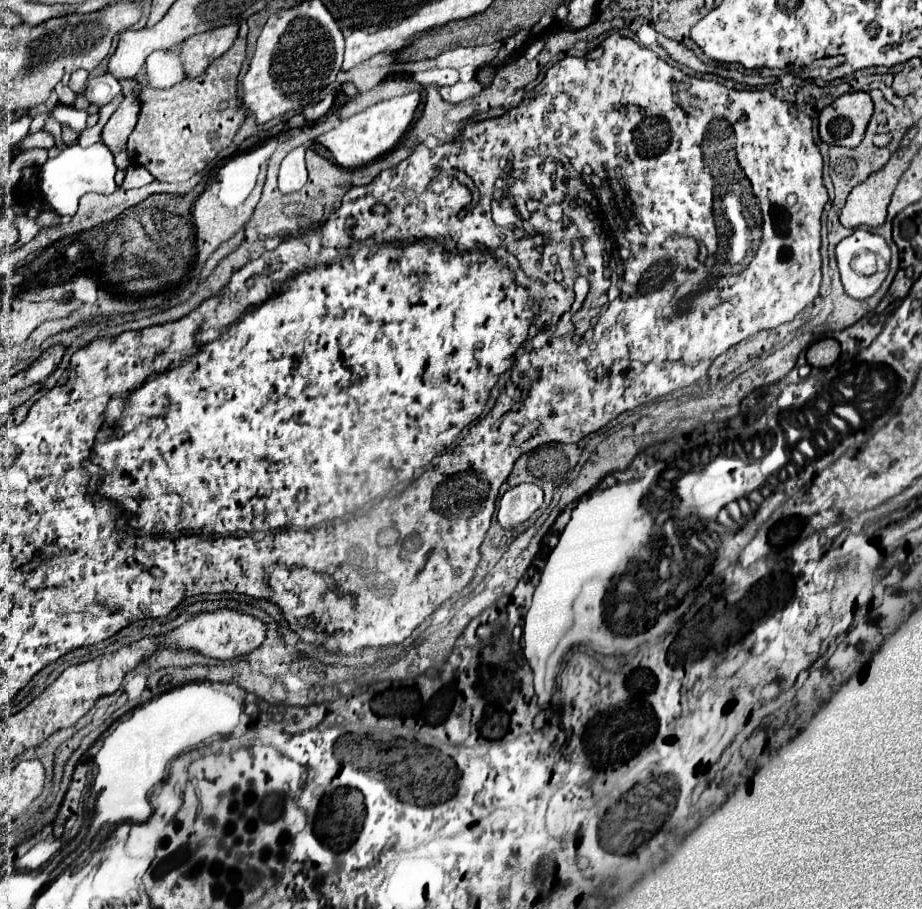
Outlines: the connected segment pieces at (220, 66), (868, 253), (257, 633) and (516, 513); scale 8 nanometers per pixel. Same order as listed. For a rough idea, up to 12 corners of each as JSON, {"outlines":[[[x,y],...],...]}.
{"outlines":[[[247,38],[167,90],[137,76],[129,160],[183,182],[233,142]],[[857,228],[837,248],[851,298],[873,296],[889,272],[891,250]],[[203,612],[163,636],[167,646],[227,660],[265,640],[261,620]],[[519,484],[499,502],[499,524],[511,530],[543,504],[537,484]]]}

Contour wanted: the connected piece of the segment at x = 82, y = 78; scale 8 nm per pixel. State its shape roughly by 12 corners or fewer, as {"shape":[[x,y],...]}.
{"shape":[[87,70],[71,74],[69,88],[81,98],[87,90]]}

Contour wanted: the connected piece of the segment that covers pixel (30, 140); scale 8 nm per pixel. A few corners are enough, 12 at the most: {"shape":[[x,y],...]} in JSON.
{"shape":[[37,132],[21,142],[21,150],[53,148],[49,132]]}

